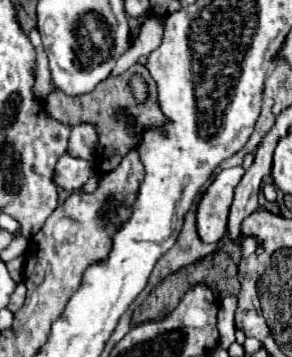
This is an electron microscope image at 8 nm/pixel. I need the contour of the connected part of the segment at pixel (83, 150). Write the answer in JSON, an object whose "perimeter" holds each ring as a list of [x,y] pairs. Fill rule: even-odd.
{"perimeter":[[[80,123],[72,127],[72,135],[68,141],[68,153],[86,161],[92,161],[96,155],[96,129],[90,123]]]}

